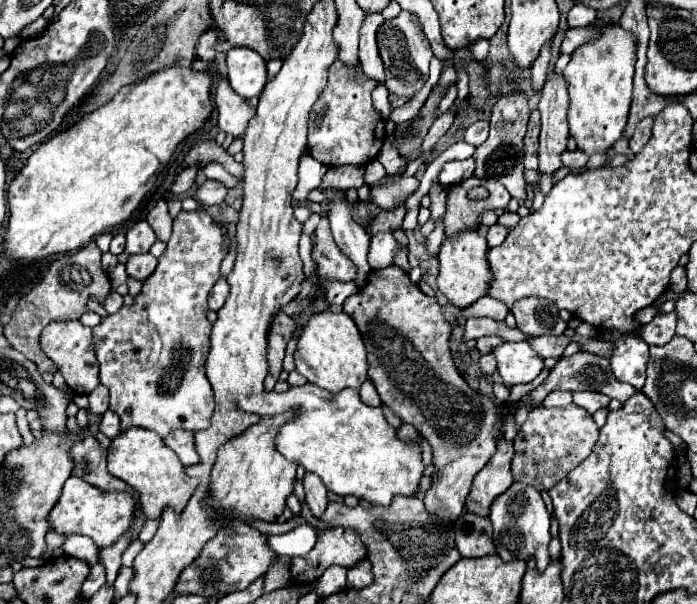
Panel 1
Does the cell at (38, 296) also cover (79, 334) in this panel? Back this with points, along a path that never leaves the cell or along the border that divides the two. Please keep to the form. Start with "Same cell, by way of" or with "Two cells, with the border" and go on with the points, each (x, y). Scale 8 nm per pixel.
Two cells, with the border (58, 370), (57, 365), (43, 353), (39, 341), (40, 334), (49, 323), (79, 320)

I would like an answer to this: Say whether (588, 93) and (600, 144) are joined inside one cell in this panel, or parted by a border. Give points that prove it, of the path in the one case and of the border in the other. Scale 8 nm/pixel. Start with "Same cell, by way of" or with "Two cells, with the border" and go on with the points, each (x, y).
Same cell, by way of (599, 143)

